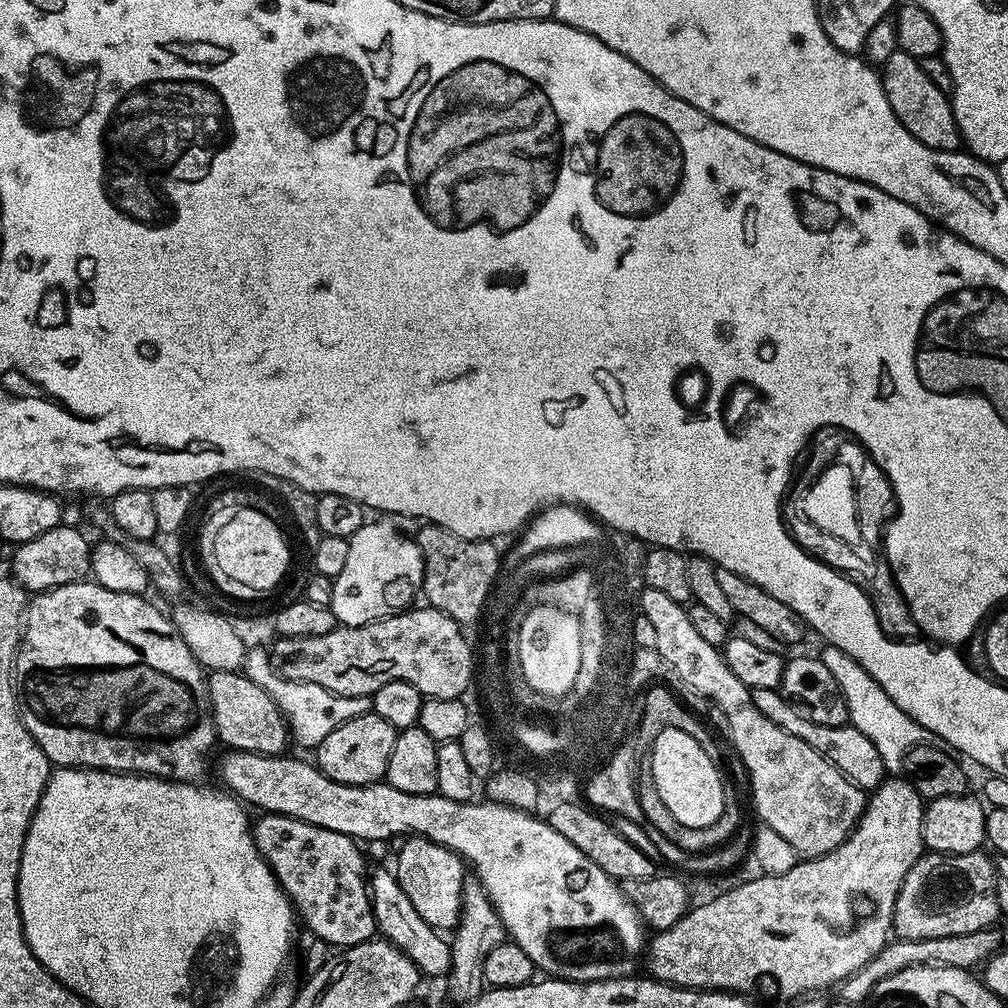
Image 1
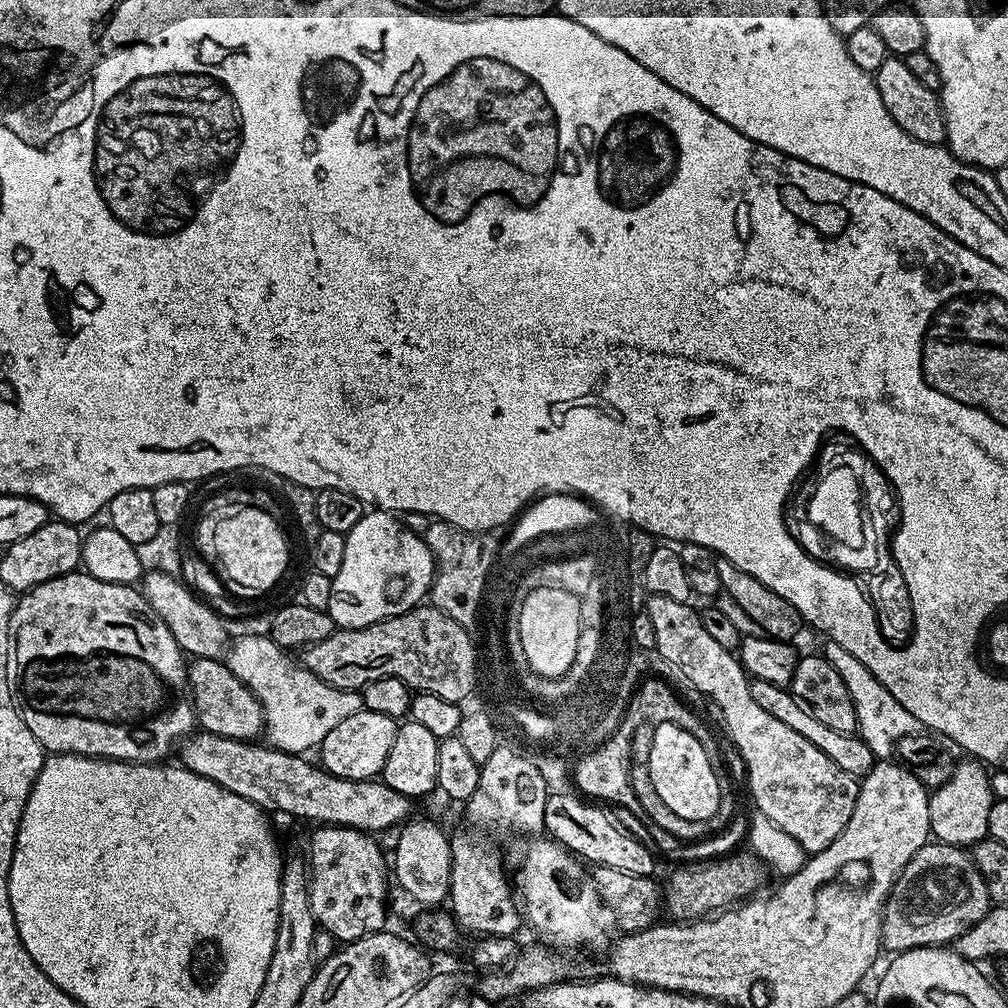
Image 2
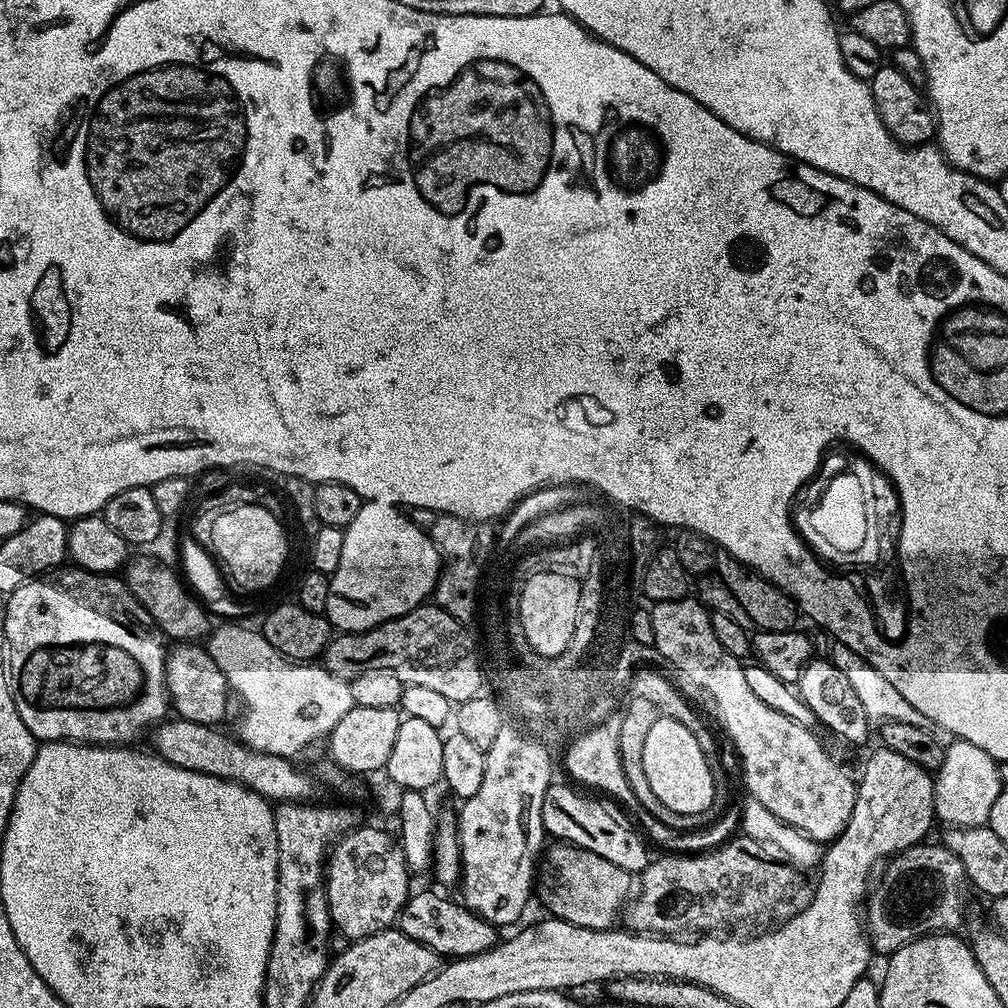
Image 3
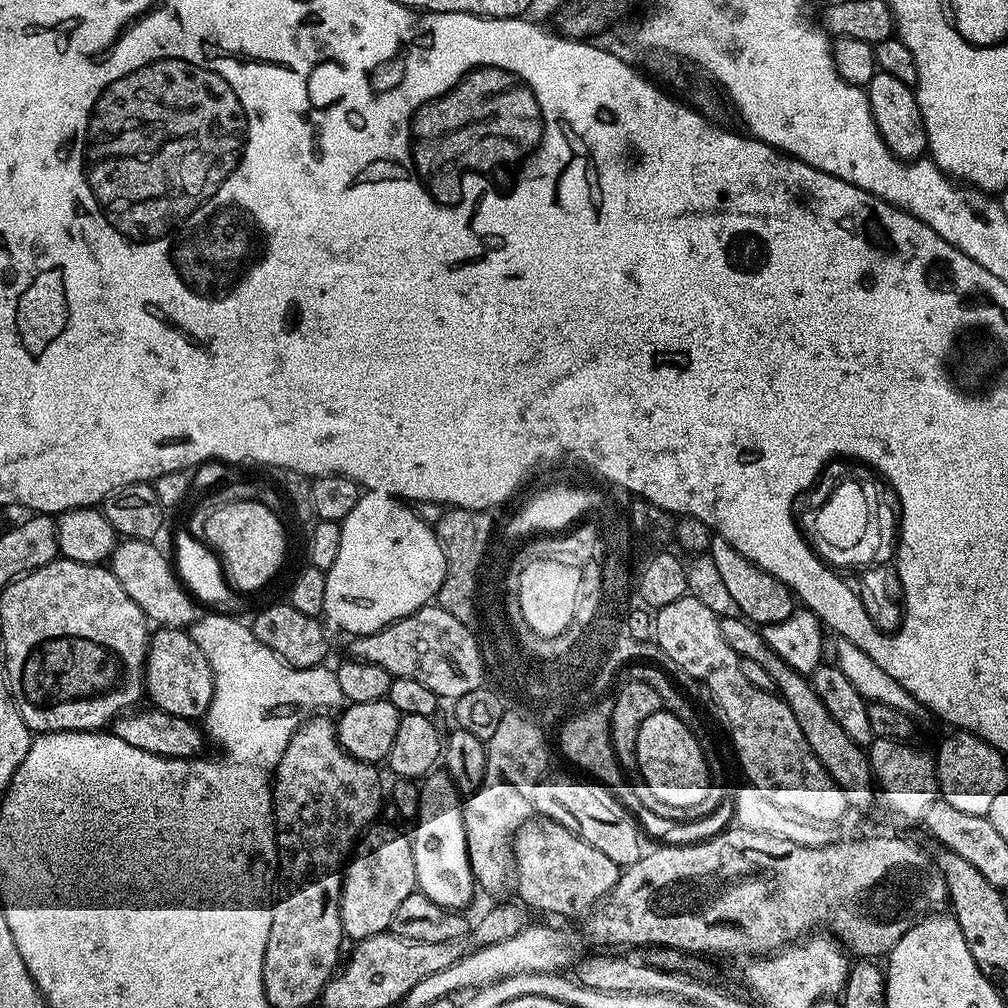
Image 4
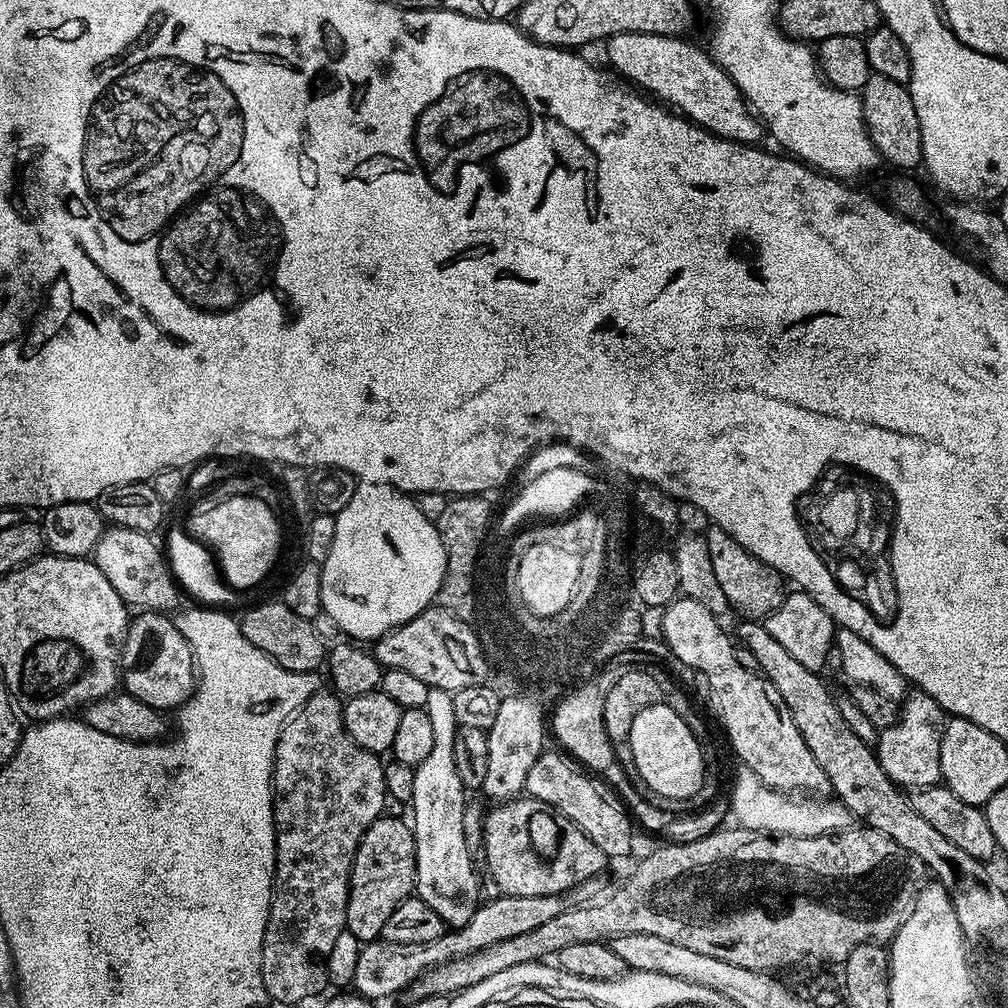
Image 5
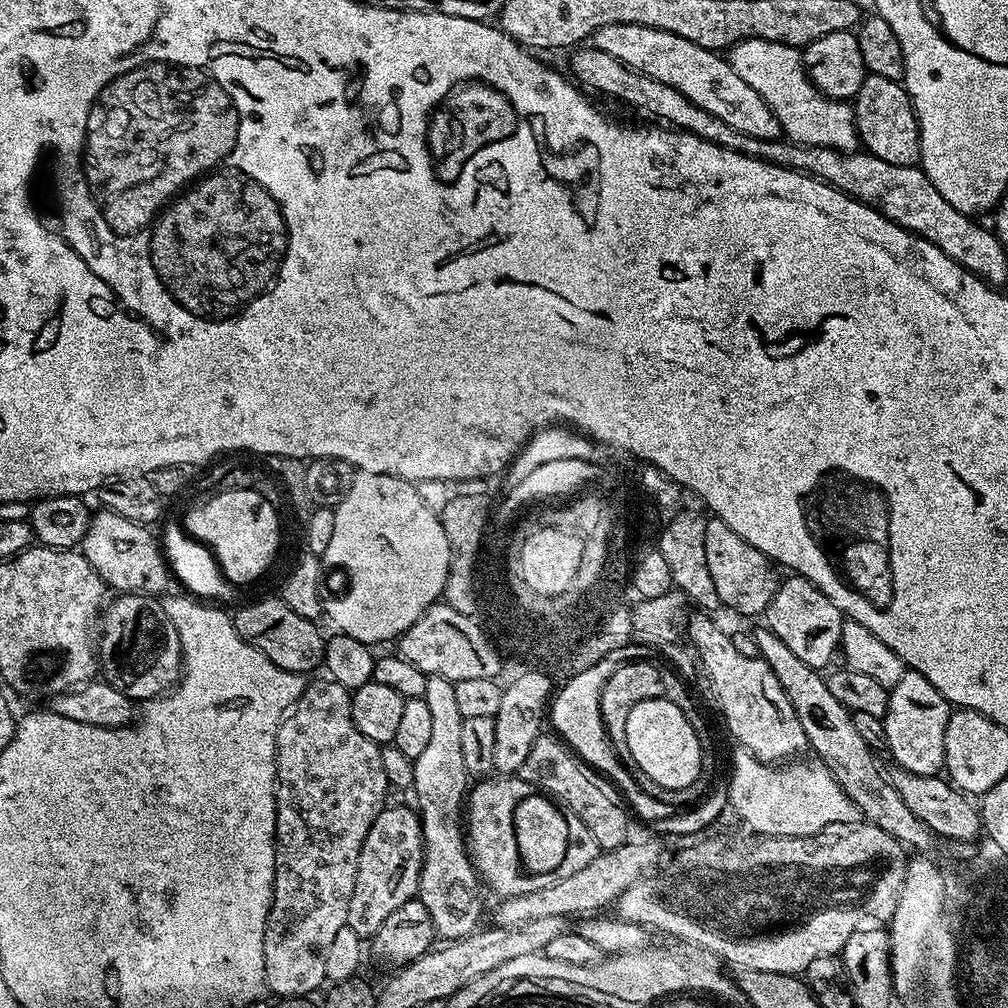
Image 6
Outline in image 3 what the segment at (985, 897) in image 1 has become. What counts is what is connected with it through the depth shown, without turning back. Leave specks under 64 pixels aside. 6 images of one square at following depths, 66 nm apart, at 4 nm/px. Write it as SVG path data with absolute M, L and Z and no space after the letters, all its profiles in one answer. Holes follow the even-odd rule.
M943 843L915 844L883 865L880 885L866 897L866 931L877 953L891 954L918 936L948 934L964 920L970 885L959 858Z

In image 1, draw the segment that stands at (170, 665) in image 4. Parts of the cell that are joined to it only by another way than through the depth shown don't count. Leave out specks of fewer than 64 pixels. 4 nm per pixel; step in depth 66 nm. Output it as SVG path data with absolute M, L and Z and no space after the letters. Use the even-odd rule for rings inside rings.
M243 671L239 672L214 672L207 677L208 703L212 706L212 721L216 727L219 743L228 750L237 752L257 752L263 756L279 756L290 741L290 733L280 714L279 706L258 686L258 682L251 680Z

